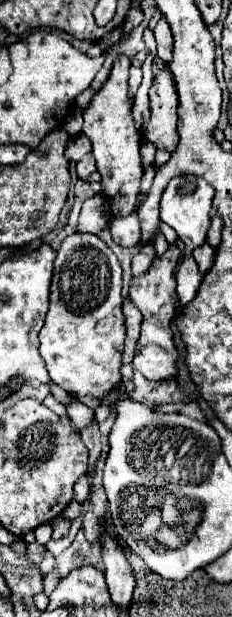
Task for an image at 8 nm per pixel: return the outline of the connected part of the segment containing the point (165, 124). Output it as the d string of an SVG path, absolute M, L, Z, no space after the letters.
M168 64L164 66L162 72L158 72L158 76L154 76L152 86L148 90L148 98L152 112L148 124L148 140L156 144L156 148L172 152L178 142L178 130L176 130L178 98L176 98L176 82L172 78Z

